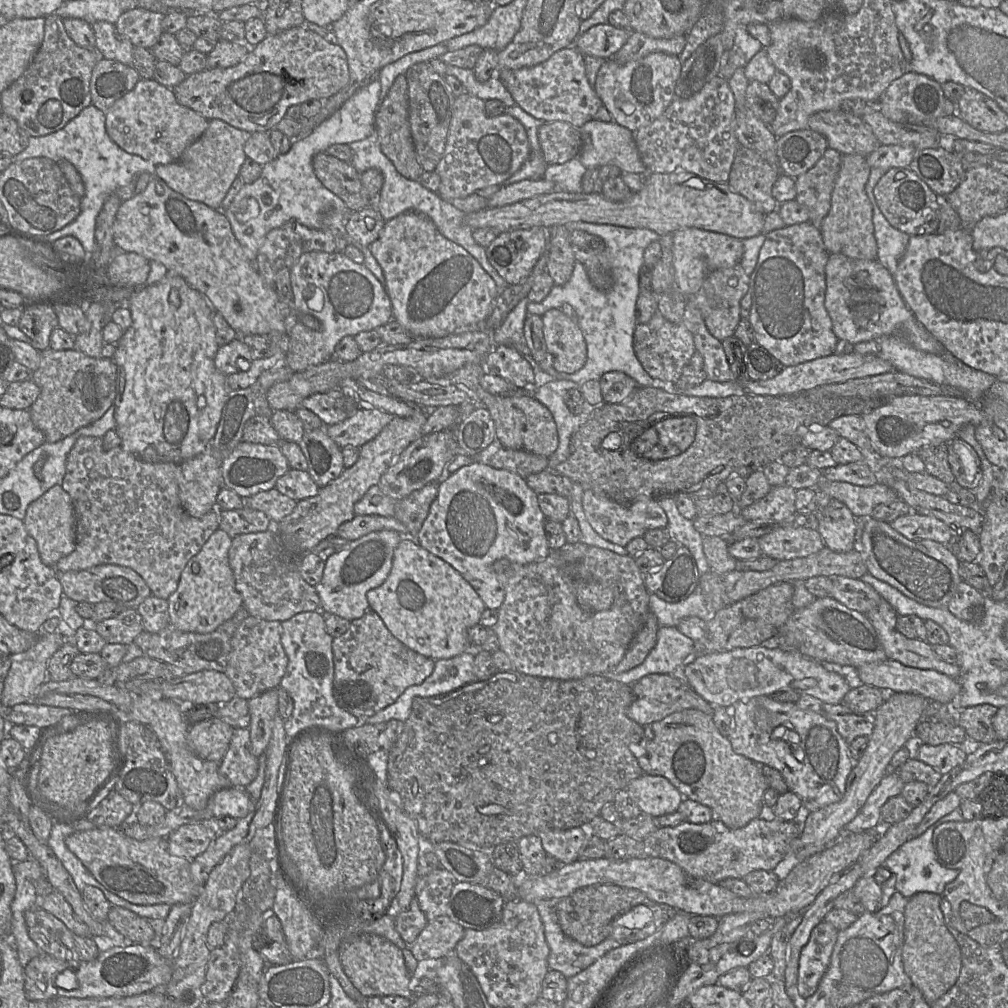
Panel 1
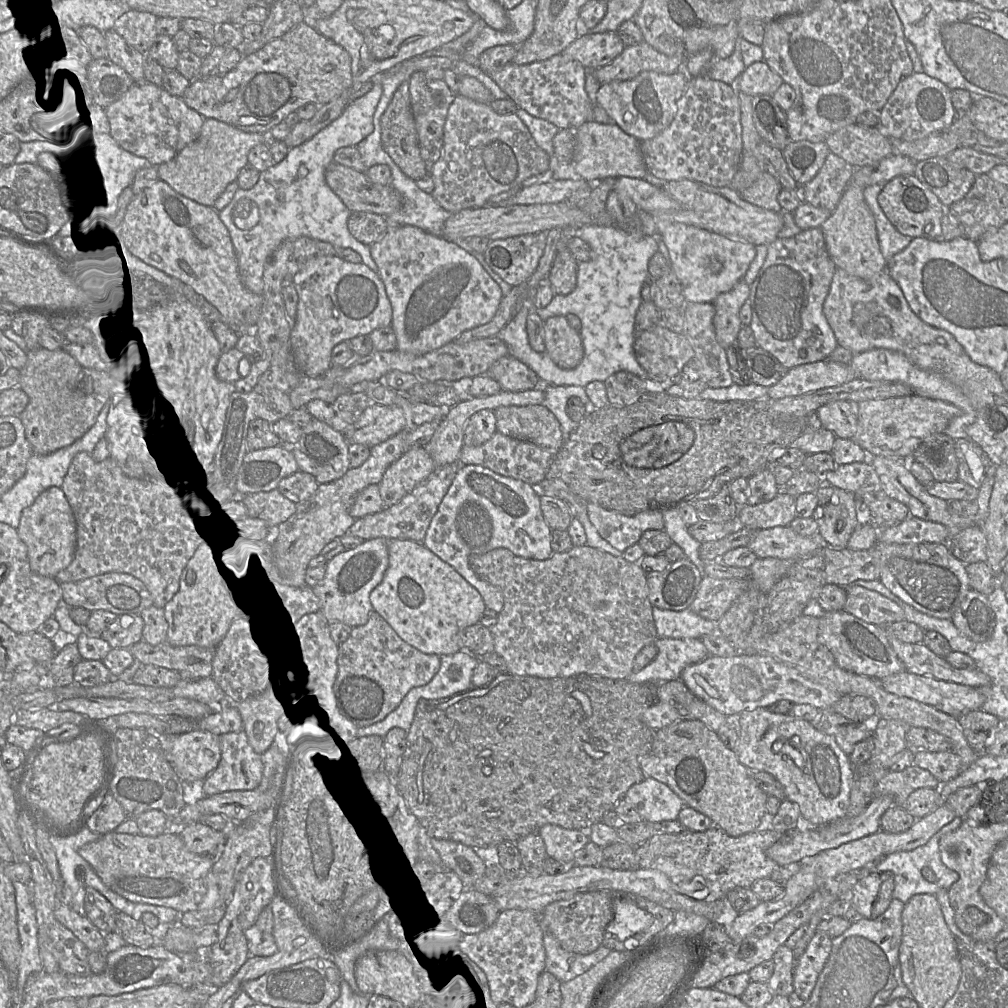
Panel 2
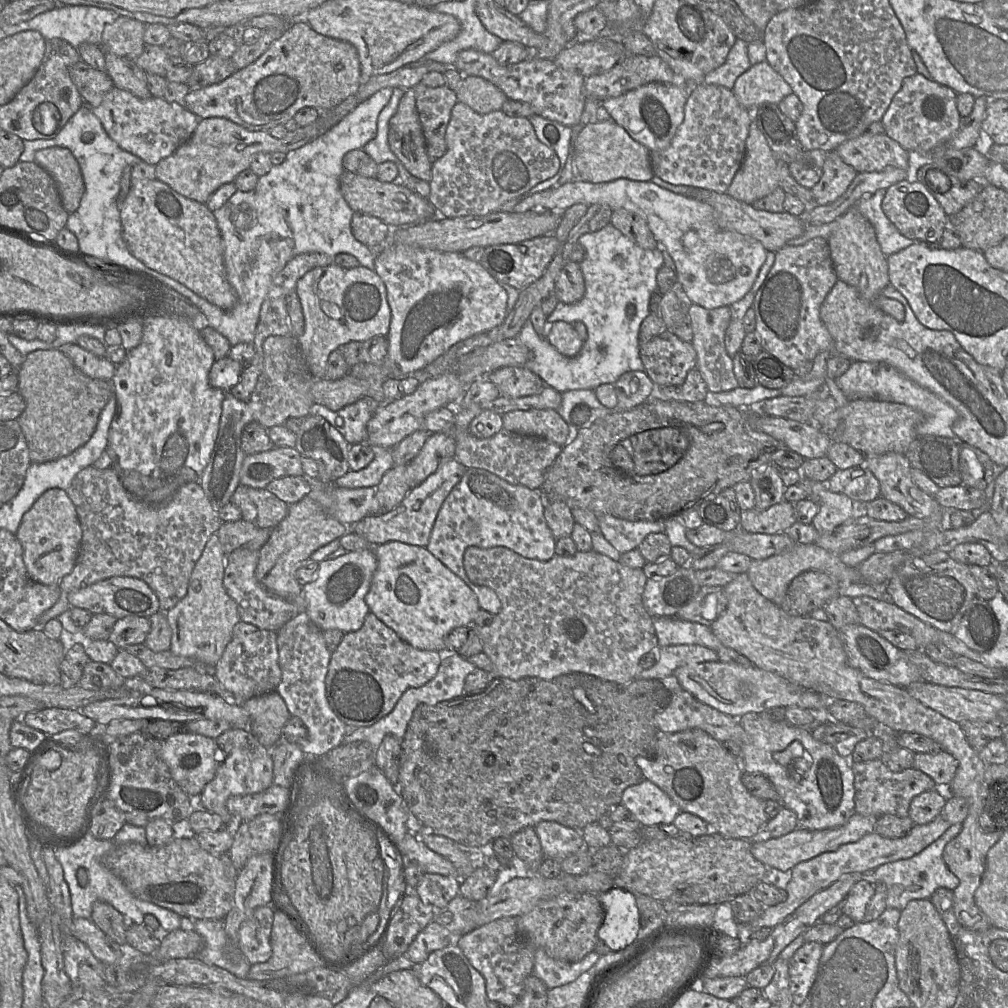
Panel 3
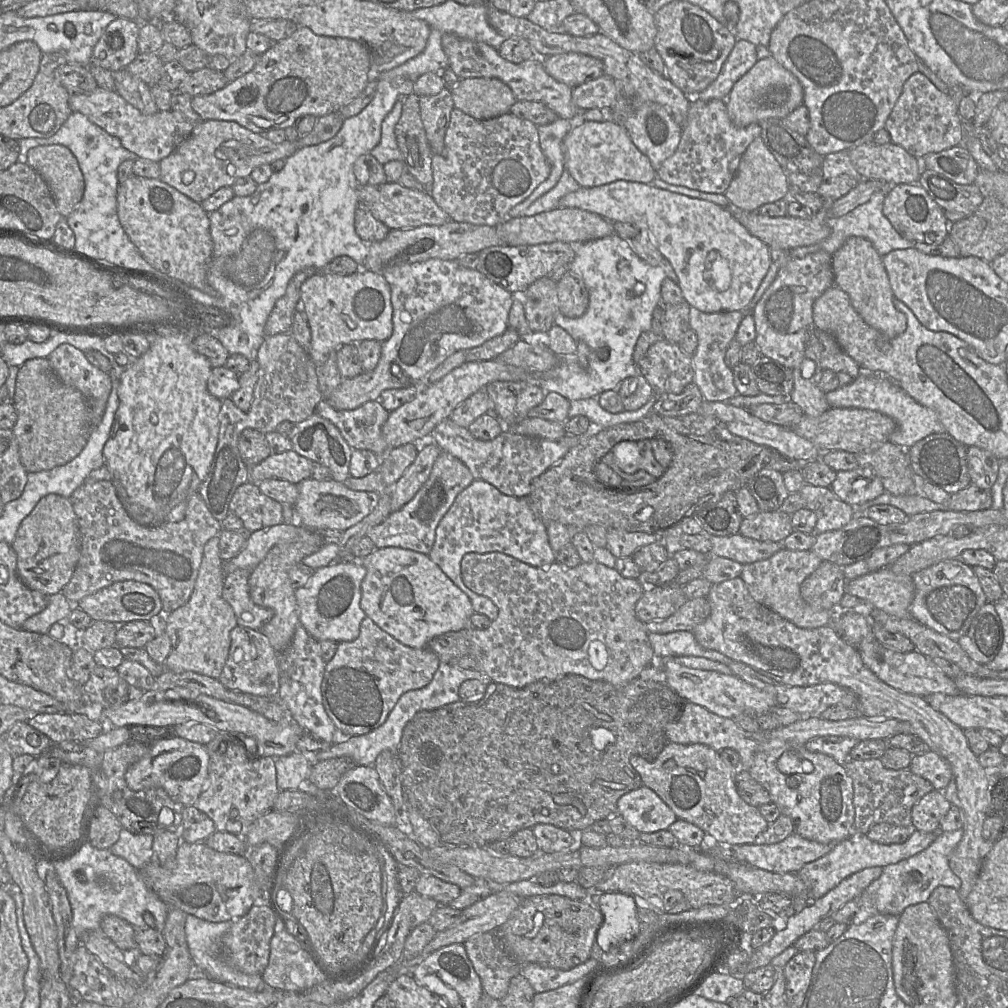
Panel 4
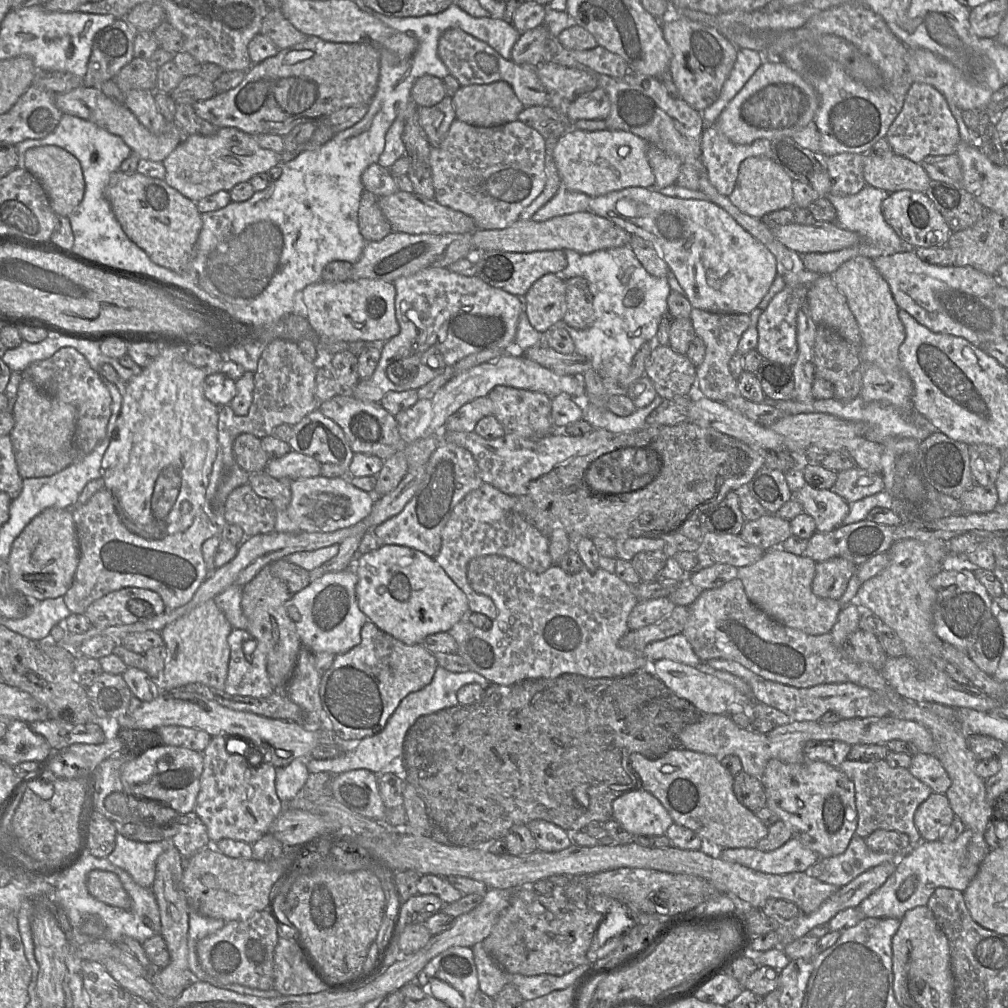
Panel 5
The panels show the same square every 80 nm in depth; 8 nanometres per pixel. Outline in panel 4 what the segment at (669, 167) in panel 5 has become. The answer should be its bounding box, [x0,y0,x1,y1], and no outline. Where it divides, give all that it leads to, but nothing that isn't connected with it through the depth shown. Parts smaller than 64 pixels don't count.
[616,103,683,171]

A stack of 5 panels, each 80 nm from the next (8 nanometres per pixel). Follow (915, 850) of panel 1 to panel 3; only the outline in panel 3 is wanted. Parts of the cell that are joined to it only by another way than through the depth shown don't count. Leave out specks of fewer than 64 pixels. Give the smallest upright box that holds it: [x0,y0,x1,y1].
[863,824,962,911]

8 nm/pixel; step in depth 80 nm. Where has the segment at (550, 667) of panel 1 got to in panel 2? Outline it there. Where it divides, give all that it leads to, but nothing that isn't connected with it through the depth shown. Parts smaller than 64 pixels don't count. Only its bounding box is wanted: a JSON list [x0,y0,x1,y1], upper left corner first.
[469,546,658,680]

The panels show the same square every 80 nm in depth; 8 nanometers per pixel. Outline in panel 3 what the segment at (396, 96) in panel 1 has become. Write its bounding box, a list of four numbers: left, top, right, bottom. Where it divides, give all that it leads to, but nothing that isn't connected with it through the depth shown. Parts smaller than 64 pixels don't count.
[388,88,432,182]

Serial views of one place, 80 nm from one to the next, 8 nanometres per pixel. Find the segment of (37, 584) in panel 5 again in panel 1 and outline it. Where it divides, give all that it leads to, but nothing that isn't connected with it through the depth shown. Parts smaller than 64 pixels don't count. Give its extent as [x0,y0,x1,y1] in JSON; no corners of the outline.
[24,485,76,567]

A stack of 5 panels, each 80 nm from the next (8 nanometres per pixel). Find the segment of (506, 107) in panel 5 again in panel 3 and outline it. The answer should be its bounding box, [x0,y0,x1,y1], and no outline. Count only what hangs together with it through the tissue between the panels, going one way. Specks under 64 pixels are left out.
[457,76,508,114]

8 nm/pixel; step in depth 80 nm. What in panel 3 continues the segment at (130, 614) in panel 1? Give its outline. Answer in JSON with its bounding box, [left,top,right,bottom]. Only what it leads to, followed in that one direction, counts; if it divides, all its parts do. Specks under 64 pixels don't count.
[109,616,150,649]

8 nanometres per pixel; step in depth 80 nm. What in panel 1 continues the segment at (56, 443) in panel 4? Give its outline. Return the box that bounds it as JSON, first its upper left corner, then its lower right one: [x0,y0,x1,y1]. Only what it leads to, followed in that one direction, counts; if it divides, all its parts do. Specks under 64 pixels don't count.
[29,348,117,442]

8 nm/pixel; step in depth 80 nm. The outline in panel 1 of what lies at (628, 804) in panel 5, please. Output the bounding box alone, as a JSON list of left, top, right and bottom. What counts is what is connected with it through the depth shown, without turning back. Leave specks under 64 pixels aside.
[626,774,685,818]

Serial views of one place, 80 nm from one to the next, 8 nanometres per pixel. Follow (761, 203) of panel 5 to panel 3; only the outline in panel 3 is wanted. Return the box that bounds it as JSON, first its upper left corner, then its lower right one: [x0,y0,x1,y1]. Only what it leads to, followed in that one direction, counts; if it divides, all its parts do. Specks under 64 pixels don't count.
[726,109,780,205]

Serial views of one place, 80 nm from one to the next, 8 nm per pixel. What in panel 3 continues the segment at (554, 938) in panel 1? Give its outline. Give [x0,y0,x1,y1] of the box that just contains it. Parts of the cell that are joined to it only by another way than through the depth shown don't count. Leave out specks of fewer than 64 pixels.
[533,948,601,989]

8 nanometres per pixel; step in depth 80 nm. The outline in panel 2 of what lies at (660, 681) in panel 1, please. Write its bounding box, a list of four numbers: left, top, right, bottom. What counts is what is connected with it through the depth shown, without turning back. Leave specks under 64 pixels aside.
[643,679,727,732]

